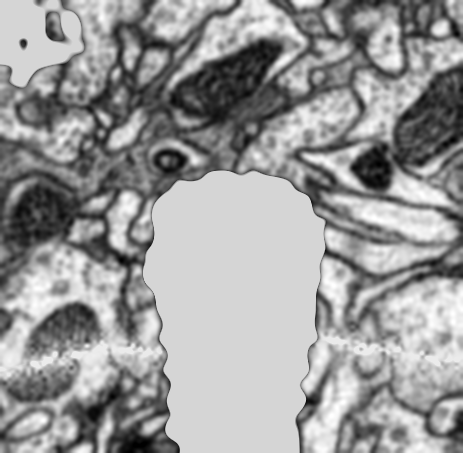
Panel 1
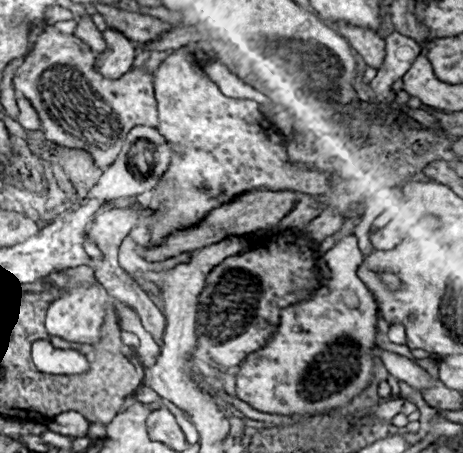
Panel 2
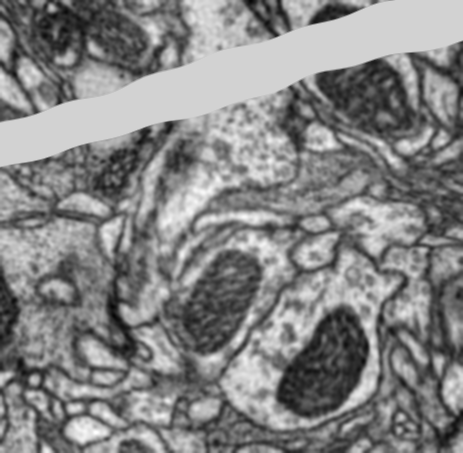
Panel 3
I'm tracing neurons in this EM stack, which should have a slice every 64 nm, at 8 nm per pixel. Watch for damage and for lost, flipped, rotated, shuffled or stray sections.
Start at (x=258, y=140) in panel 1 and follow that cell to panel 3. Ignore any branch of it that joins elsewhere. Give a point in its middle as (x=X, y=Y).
(x=229, y=136)

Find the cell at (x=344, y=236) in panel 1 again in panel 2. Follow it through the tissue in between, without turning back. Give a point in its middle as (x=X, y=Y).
(x=262, y=209)

